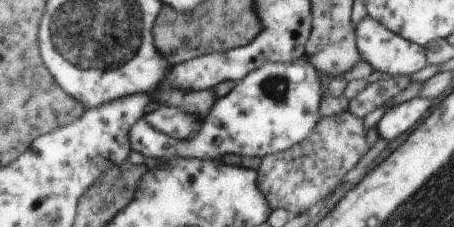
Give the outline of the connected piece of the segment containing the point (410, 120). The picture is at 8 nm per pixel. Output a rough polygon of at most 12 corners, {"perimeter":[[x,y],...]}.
{"perimeter":[[429,98],[391,106],[376,123],[379,138],[407,133],[429,109]]}

